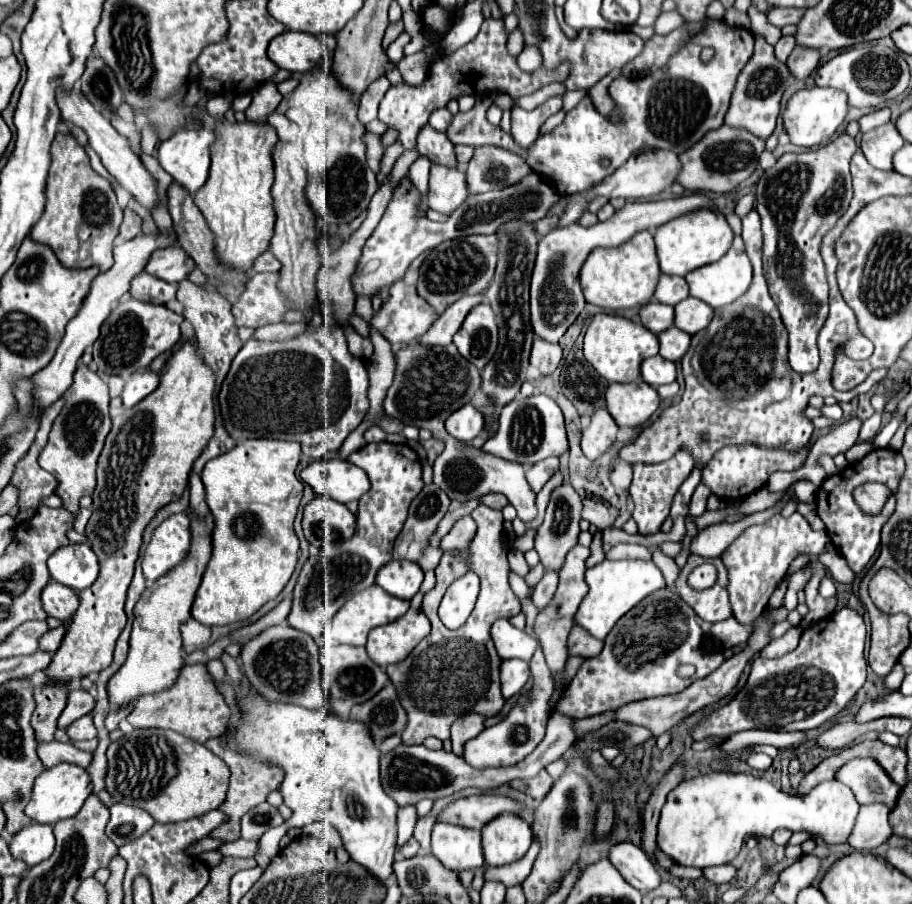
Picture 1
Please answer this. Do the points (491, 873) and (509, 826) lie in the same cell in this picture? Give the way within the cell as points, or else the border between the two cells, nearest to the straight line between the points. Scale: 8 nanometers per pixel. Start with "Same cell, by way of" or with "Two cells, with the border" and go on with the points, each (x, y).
Two cells, with the border (486, 867), (504, 866), (504, 864), (511, 864), (523, 858), (524, 854), (527, 854), (527, 851), (530, 849), (533, 839), (535, 839)

